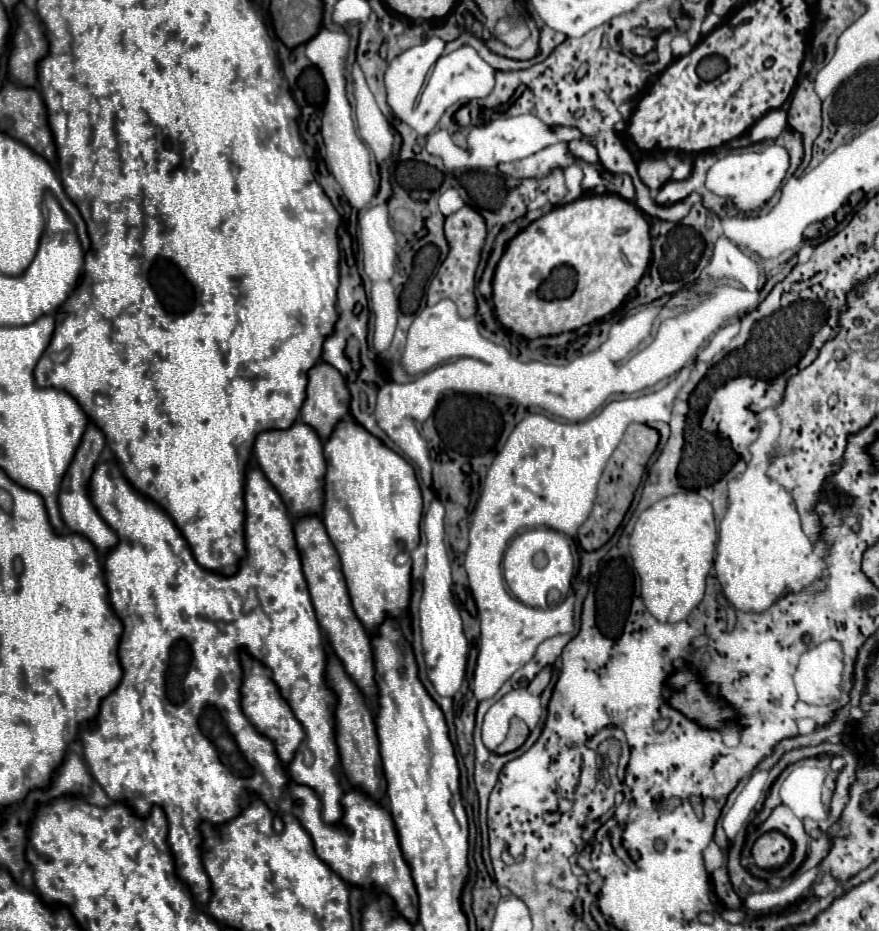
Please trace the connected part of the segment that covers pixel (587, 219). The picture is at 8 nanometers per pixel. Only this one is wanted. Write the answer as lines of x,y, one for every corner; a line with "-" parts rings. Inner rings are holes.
584,194
574,202
558,206
534,220
512,242
508,242
494,274
494,308
498,320
526,338
554,336
576,330
614,312
638,286
652,258
650,222
634,202
616,194

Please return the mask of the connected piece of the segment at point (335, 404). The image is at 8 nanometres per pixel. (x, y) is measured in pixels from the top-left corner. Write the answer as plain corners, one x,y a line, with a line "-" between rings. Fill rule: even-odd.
324,362
310,370
308,398
300,410
300,420
316,430
320,440
328,440
336,424
348,416
350,392
340,372

